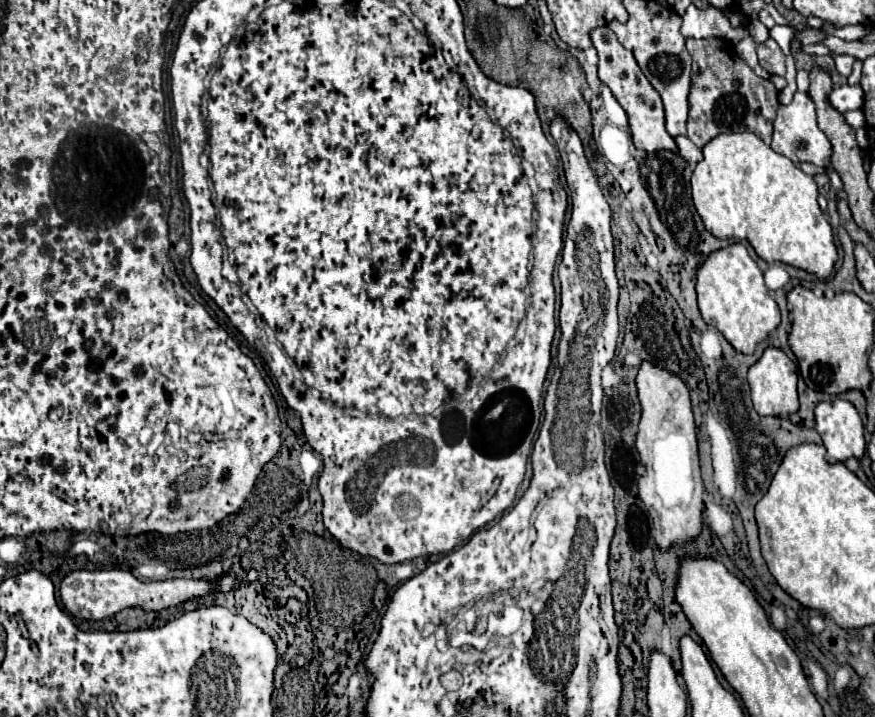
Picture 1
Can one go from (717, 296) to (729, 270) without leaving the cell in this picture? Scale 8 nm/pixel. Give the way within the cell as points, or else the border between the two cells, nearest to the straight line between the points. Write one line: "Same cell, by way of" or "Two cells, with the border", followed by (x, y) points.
Same cell, by way of (721, 281)

